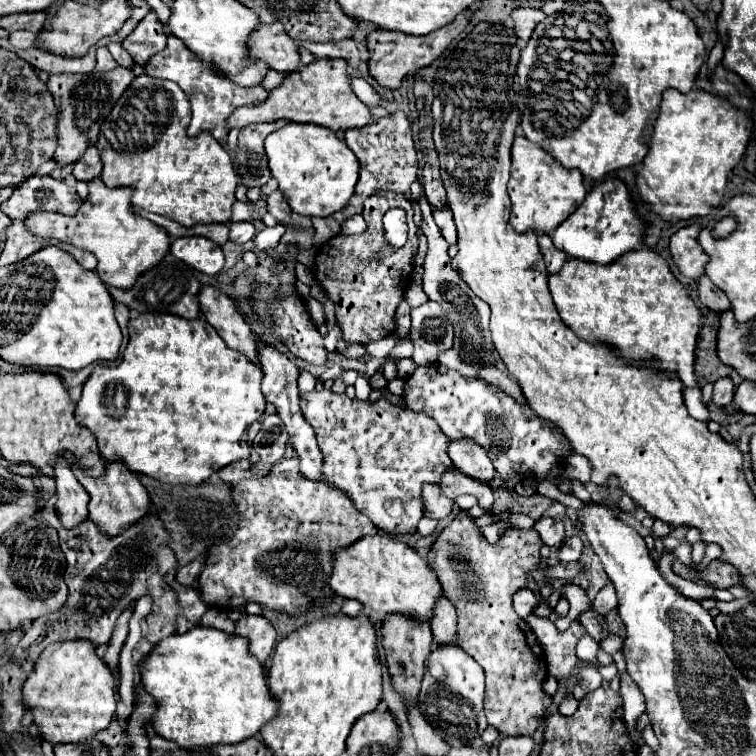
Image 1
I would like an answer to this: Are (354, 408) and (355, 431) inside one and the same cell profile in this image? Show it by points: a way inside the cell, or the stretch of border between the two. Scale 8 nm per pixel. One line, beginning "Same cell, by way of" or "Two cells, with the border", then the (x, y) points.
Same cell, by way of (351, 426)

